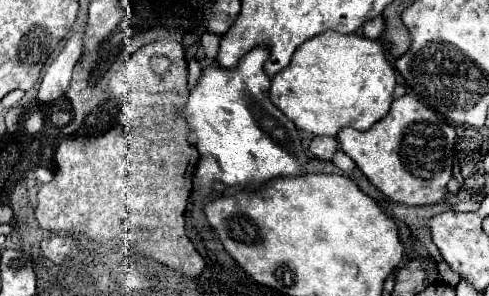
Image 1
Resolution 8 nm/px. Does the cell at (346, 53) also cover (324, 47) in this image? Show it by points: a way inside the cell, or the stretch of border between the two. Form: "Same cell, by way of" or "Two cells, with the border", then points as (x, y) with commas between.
Same cell, by way of (335, 53)

